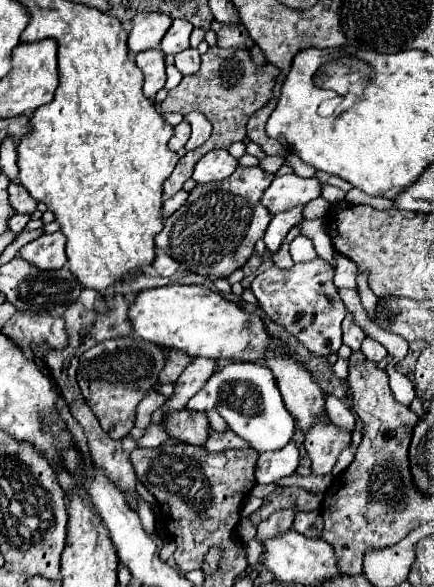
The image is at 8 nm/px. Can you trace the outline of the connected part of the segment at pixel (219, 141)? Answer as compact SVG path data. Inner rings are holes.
M214 45L202 55L200 71L196 75L182 77L182 81L172 91L168 91L166 101L160 103L164 113L186 115L190 111L200 111L208 117L214 131L212 131L210 139L200 149L188 151L178 161L172 175L164 181L164 195L166 197L172 197L174 193L178 193L182 189L186 179L192 177L192 169L202 155L206 155L212 149L228 149L230 143L242 141L246 137L246 123L248 123L250 115L254 111L262 109L274 97L272 89L276 85L278 75L280 75L280 69L274 67L272 63L256 65L250 57L250 49L242 49L242 47L222 49L222 47Z

